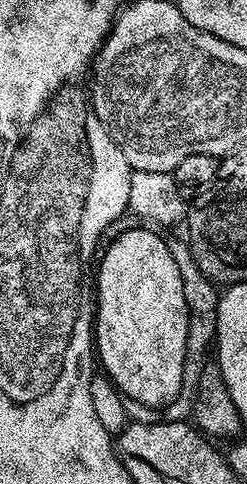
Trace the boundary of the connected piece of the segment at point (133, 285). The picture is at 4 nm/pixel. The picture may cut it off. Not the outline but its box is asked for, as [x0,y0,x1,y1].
[93,228,189,408]

